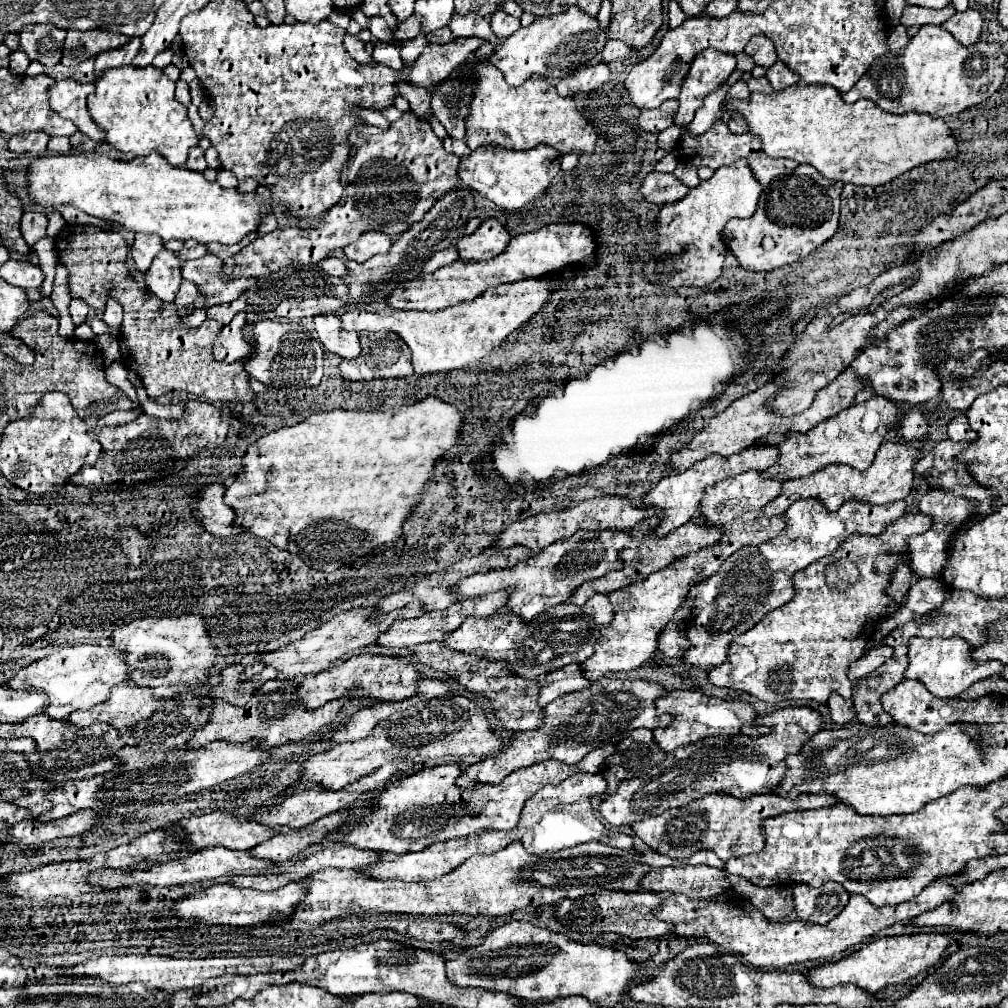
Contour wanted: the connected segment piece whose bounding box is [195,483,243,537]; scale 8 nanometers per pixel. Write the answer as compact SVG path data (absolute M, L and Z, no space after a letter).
M213 483L201 491L201 501L195 509L195 517L205 525L205 529L211 535L217 537L229 537L237 535L243 529L235 525L235 509L223 503L223 493L225 485Z

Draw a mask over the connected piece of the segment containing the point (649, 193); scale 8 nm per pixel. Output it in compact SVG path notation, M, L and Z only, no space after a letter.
M649 173L641 185L641 195L657 205L665 205L665 203L675 203L679 201L683 195L687 195L691 191L691 187L687 187L685 183L681 183L673 173Z

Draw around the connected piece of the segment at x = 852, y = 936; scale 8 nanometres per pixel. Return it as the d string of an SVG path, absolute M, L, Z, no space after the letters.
M935 879L929 887L925 887L917 897L899 905L883 905L875 907L865 897L851 895L847 907L827 925L805 923L805 921L785 921L775 923L767 921L759 909L755 909L747 899L729 891L715 895L711 899L687 899L683 895L669 895L663 899L661 907L655 915L663 921L675 923L675 935L681 937L707 937L709 941L725 947L727 951L741 953L753 967L779 969L793 963L805 963L813 959L829 959L835 953L847 951L853 945L863 943L865 939L877 935L881 929L887 929L899 921L911 921L919 917L923 911L939 907L943 901L951 901L957 889L949 885L945 879Z

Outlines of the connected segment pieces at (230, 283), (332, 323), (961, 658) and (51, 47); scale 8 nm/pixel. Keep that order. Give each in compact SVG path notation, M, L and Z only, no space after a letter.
M205 255L201 259L185 261L181 275L183 279L191 279L199 285L201 293L205 295L203 301L197 301L195 307L211 307L217 303L229 303L243 295L243 289L251 289L255 285L255 279L239 277L229 279L221 275L223 261L217 255Z
M317 315L313 319L321 345L343 359L357 359L361 355L359 333L345 331L337 315Z
M913 637L909 641L909 667L905 671L907 679L921 681L933 695L937 697L957 697L975 681L987 679L991 675L1001 675L1003 671L1001 661L977 661L973 659L973 647L963 641L963 637L951 639L921 639Z
M51 23L25 25L21 31L21 51L47 67L57 65L61 59L65 29L59 29Z

